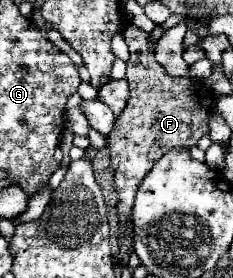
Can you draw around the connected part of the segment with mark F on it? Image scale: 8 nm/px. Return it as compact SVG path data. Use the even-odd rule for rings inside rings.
M126 24L126 28L124 28L124 40L126 40L126 44L128 44L128 48L130 48L130 60L128 60L128 70L126 70L126 80L128 80L128 84L130 84L130 98L128 98L128 104L126 104L124 112L116 118L116 124L114 124L114 128L112 128L110 136L108 136L108 150L110 150L110 164L112 164L112 170L114 170L114 188L116 188L116 192L118 192L118 216L120 216L120 234L118 234L118 240L120 240L120 252L122 252L122 254L130 254L130 252L132 252L132 250L130 250L130 246L132 246L132 230L128 230L128 226L130 226L132 202L134 202L134 196L136 196L136 188L140 186L140 180L144 180L144 176L152 170L152 166L156 164L156 160L160 160L160 156L164 156L164 154L170 152L170 150L180 150L180 148L188 150L188 148L196 146L202 136L208 134L208 116L210 116L210 104L214 101L214 96L207 89L205 84L199 80L168 76L168 72L164 72L164 68L162 68L162 66L156 62L156 58L154 58L154 46L150 44L150 32L138 30L134 24Z

